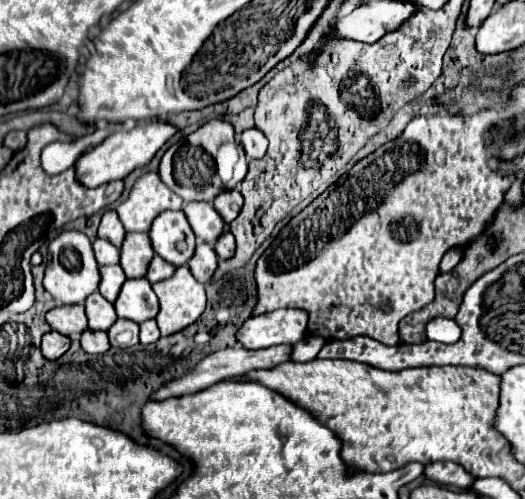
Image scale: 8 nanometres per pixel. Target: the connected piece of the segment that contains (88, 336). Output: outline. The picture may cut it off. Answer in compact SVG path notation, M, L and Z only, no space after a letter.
M85 330L81 334L81 346L87 354L103 354L109 350L109 336L107 332L93 332L93 330Z

